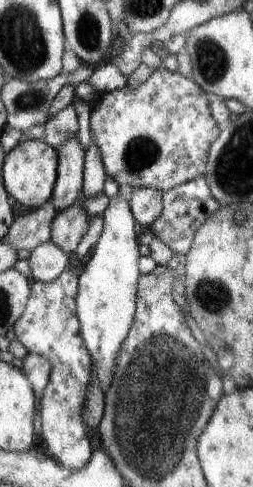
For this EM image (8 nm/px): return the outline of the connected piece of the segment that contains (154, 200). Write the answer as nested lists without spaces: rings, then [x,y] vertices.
[[[133,188],[129,208],[135,220],[142,227],[149,227],[155,223],[163,211],[162,193],[153,188]]]

